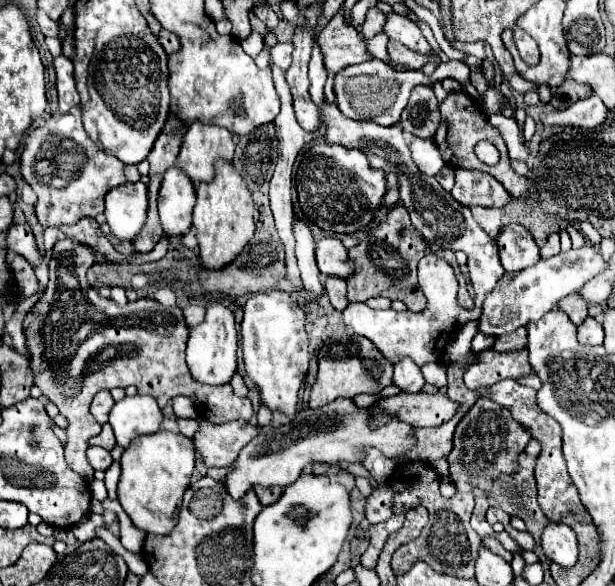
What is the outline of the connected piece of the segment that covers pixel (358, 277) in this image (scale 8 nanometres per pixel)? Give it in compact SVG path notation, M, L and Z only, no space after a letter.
M394 206L388 218L376 224L372 234L350 250L356 272L348 278L348 302L366 302L370 296L386 296L390 300L402 300L412 312L422 312L426 298L416 280L416 264L428 252L434 252L432 242L424 240L422 234L414 230L404 206Z

